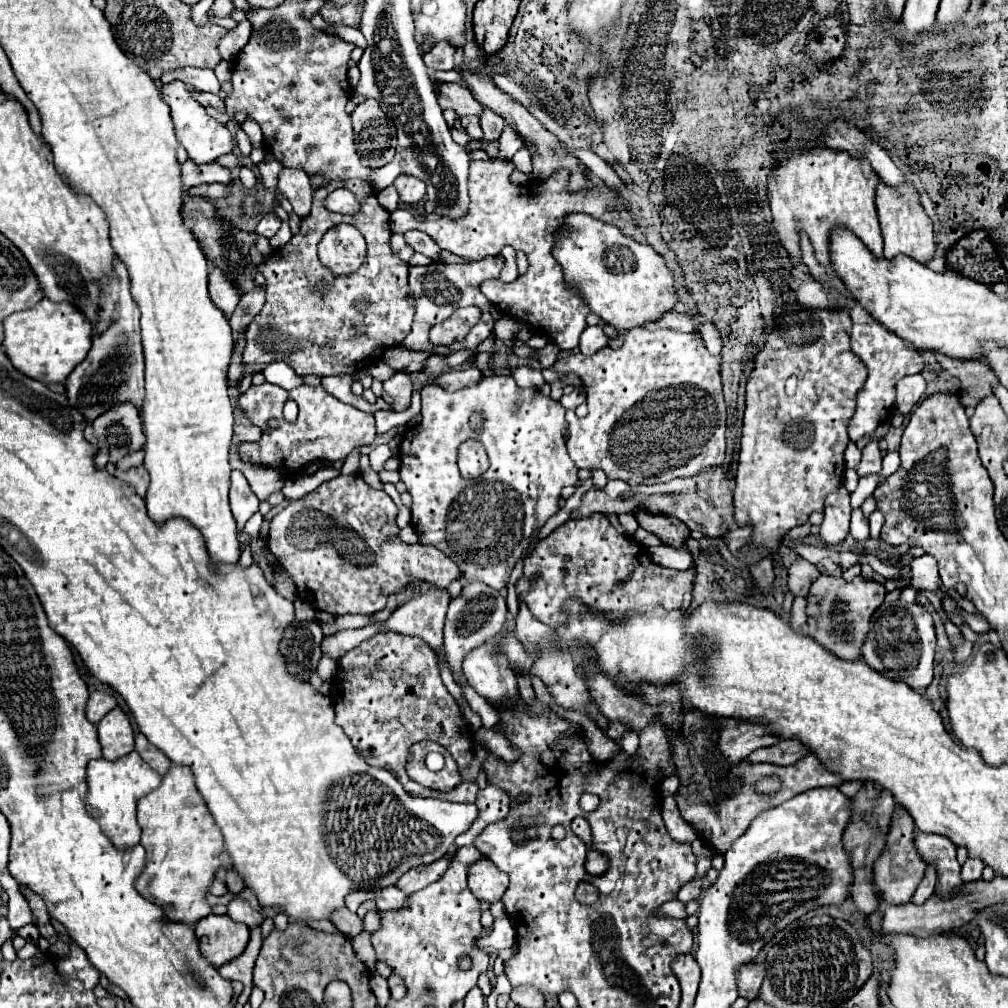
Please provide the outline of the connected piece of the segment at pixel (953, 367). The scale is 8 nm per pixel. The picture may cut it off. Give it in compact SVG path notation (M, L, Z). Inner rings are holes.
M934 353L936 361L950 373L956 375L962 383L962 389L974 397L974 399L982 399L986 395L992 393L990 383L996 379L994 373L990 371L988 363L982 359L954 359L942 353Z

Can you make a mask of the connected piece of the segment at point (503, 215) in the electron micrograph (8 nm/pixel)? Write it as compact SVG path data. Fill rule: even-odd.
M490 159L472 161L468 175L470 207L460 219L422 219L416 229L426 231L444 251L466 257L468 261L479 261L486 255L498 255L504 245L512 245L524 251L528 257L528 271L516 281L485 280L480 290L492 305L508 307L508 313L524 323L534 323L544 335L556 341L560 349L576 349L582 331L586 329L586 315L590 307L578 287L568 287L560 263L554 259L554 235L564 227L564 219L570 213L586 213L602 223L618 227L626 237L642 241L638 237L638 225L626 213L622 197L600 179L590 179L584 191L568 191L570 171L560 169L548 179L532 179L528 185L516 185L510 181L514 171L512 161Z

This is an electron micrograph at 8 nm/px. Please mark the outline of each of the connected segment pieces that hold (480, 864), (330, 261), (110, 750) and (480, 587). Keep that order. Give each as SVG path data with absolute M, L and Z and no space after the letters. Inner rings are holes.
M482 857L468 867L468 889L480 901L500 901L508 887L508 875L502 873L490 859Z
M338 225L334 229L330 229L322 243L320 243L320 261L332 269L334 275L348 275L348 273L354 273L366 259L366 243L364 243L364 237L362 233L352 227L352 225Z
M116 707L112 709L100 723L100 743L104 751L104 759L116 761L134 751L134 729L128 715Z
M480 581L466 583L462 593L450 601L450 607L446 613L446 623L444 623L444 653L446 653L446 661L450 663L450 669L456 675L462 675L464 655L468 651L472 651L474 647L496 639L496 635L504 629L506 617L508 617L506 599L500 595L500 591L488 587Z

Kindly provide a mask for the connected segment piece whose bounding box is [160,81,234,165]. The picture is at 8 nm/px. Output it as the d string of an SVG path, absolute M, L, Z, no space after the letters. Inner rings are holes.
M174 81L174 83L162 85L160 93L162 93L162 99L164 99L164 101L168 103L168 107L170 107L172 121L174 121L174 125L176 125L176 137L178 137L180 145L188 151L188 157L190 157L194 163L198 163L198 165L202 165L202 163L212 163L212 161L218 159L220 155L232 151L234 141L232 141L230 131L228 131L222 123L214 121L214 119L206 113L206 109L204 109L198 101L192 99L190 91L186 89L186 85L184 85L182 81Z

